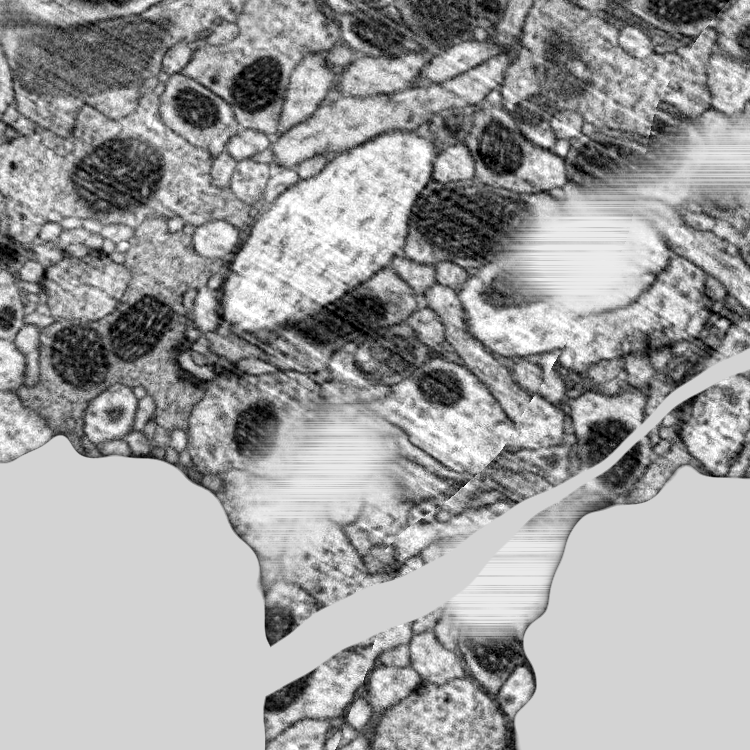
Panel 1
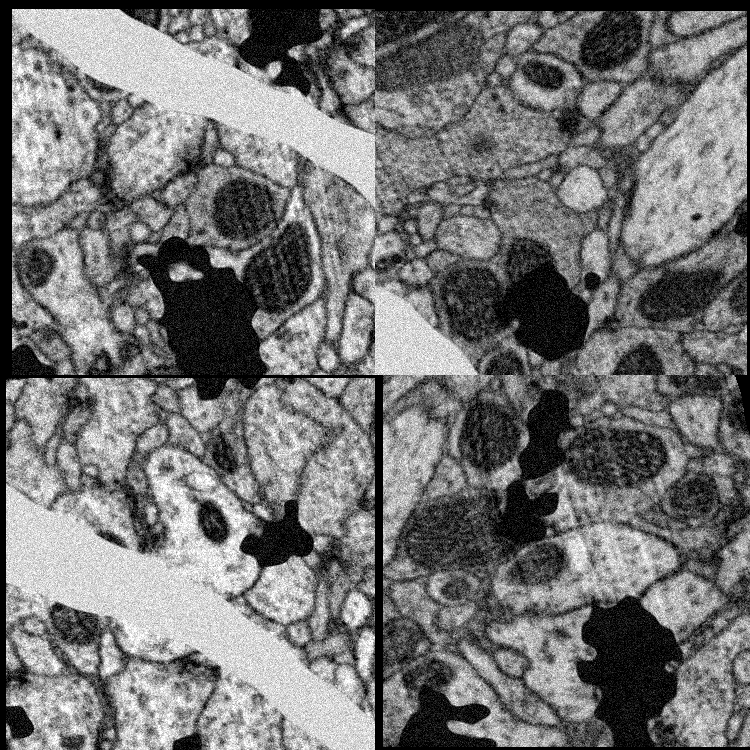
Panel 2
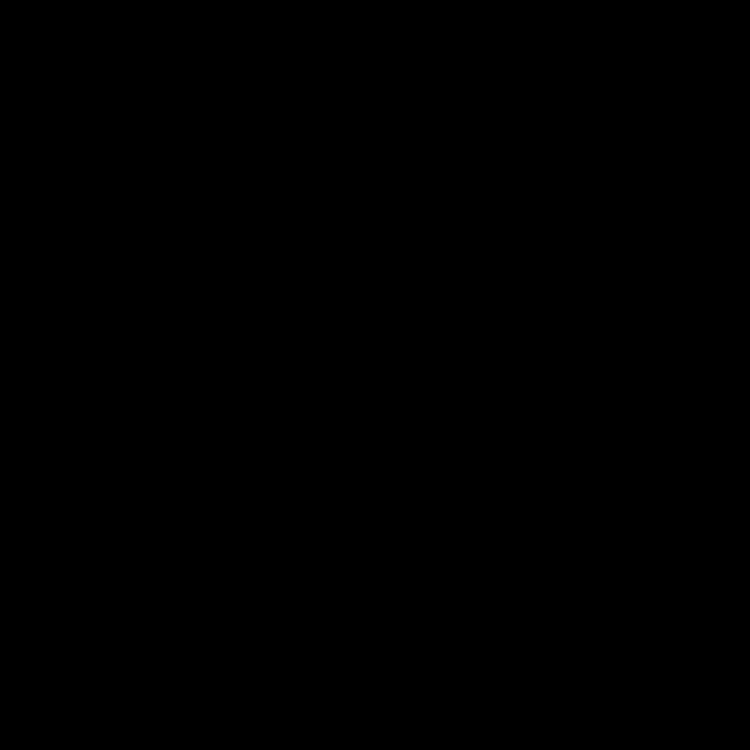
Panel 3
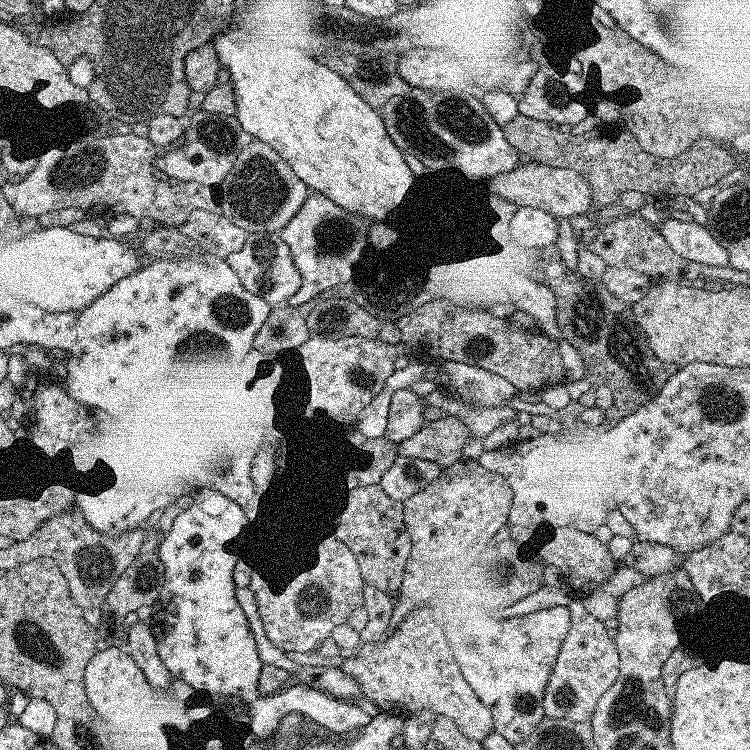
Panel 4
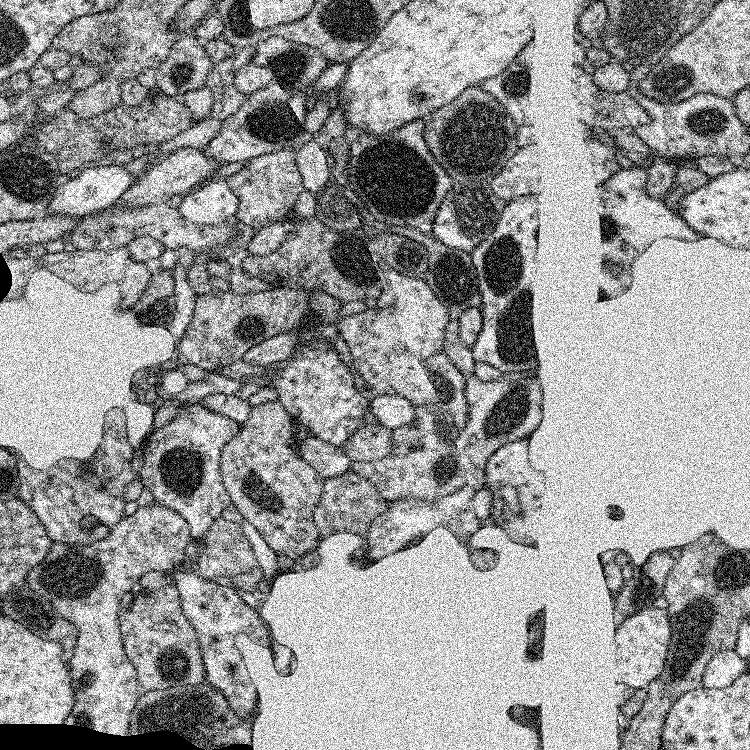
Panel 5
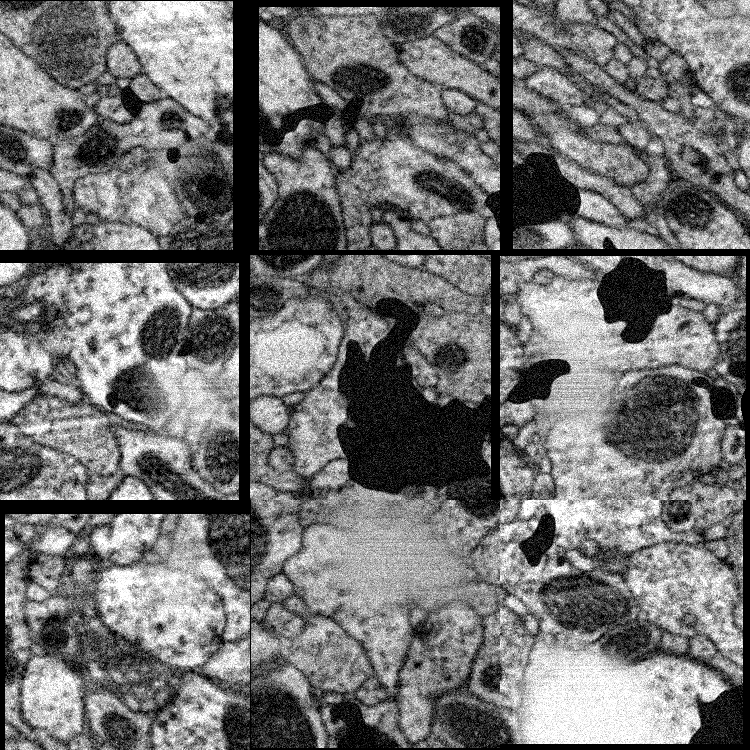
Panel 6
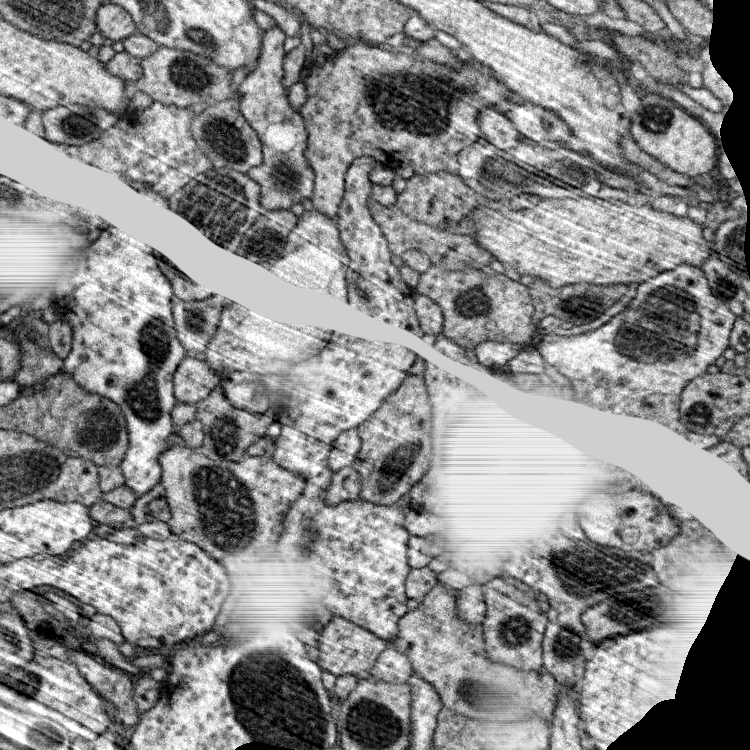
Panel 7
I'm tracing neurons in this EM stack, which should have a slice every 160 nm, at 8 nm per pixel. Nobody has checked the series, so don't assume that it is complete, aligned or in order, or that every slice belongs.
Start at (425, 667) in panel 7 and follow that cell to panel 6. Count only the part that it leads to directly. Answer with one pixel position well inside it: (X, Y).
(488, 736)

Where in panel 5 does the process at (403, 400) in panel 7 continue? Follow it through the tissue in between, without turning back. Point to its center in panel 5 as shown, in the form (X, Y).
(265, 481)

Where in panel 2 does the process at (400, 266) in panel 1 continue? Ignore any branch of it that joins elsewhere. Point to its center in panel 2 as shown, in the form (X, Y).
(409, 598)

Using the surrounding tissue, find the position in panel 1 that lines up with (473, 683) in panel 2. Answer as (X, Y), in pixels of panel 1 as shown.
(467, 391)

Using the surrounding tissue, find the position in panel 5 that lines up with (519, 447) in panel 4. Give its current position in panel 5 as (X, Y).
(220, 424)

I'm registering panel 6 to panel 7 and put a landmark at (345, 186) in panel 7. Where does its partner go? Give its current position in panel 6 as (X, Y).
(364, 243)

